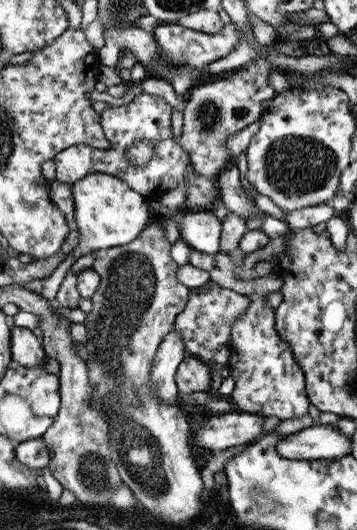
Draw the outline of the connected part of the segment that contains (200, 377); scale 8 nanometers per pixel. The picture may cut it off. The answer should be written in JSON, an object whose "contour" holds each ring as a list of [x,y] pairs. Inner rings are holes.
{"contour":[[[187,356],[174,376],[180,394],[208,393],[212,390],[211,366],[196,357]]]}

